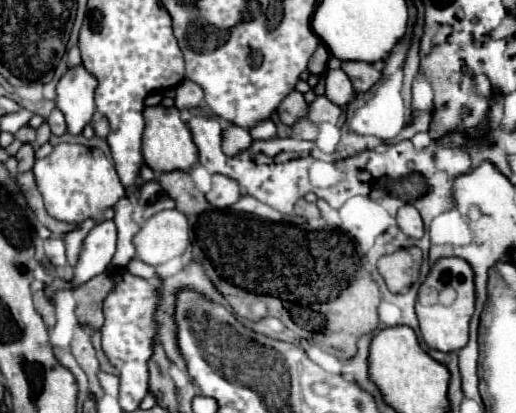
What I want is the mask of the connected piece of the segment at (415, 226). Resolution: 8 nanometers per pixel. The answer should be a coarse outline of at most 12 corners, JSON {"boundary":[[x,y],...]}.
{"boundary":[[412,205],[396,213],[404,235],[420,239],[424,235],[422,217]]}

